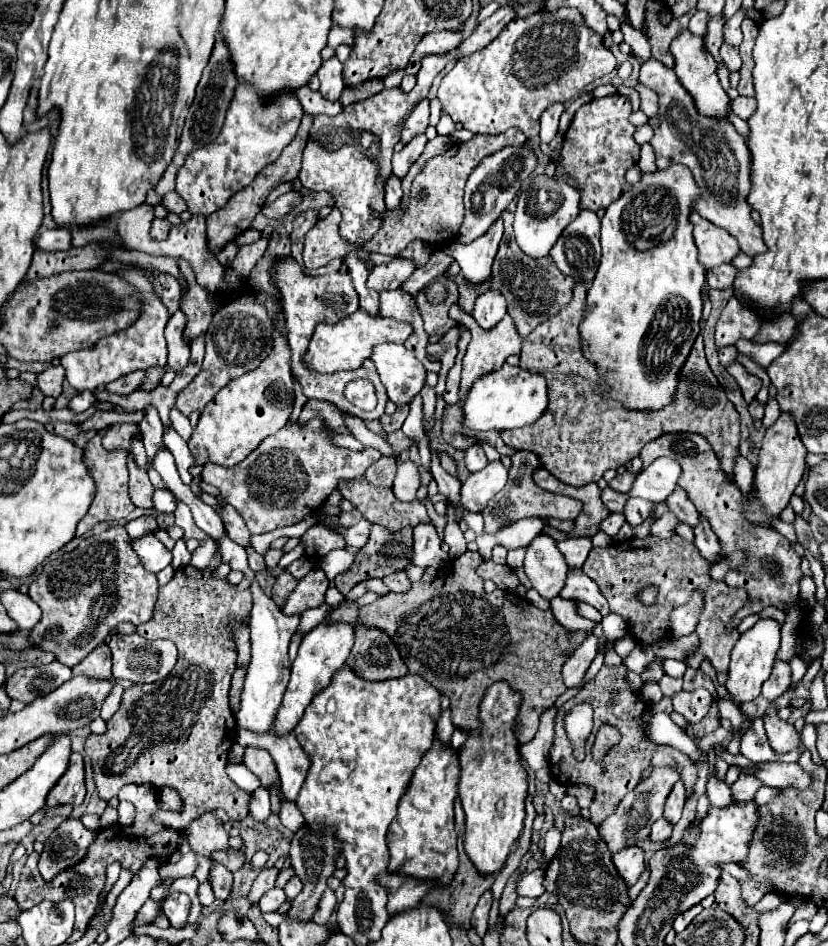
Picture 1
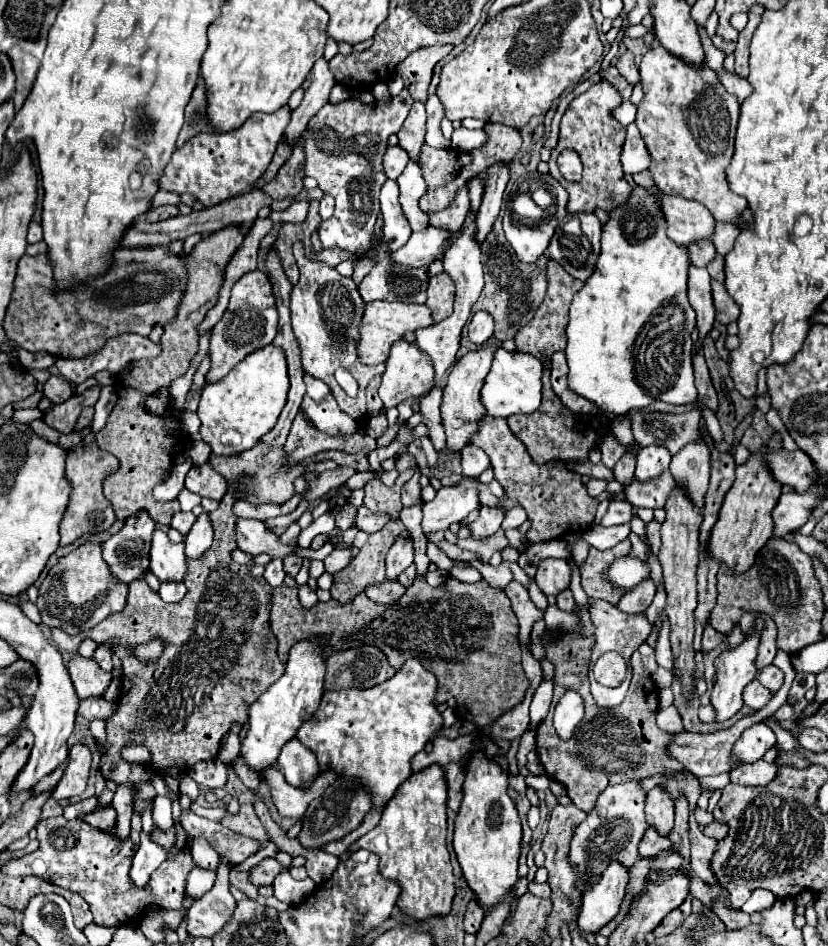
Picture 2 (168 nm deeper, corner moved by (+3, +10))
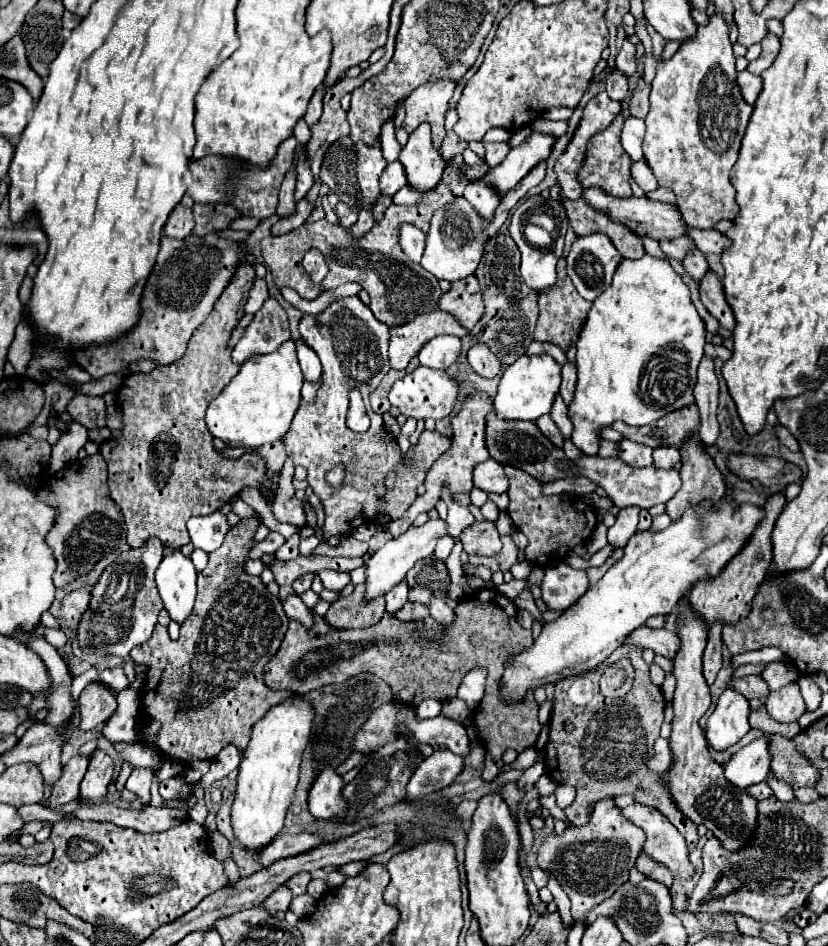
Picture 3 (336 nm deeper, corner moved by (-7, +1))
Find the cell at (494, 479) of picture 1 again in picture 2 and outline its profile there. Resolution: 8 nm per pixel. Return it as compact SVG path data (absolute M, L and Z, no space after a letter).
M466 479L458 487L442 487L430 503L422 505L422 533L446 531L450 523L460 523L470 511L480 507L476 479Z

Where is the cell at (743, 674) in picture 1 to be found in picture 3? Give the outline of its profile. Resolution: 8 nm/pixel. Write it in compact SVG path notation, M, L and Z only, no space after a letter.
M726 688L706 724L706 738L710 746L714 750L726 750L728 746L736 744L750 730L748 716L750 704L744 694Z

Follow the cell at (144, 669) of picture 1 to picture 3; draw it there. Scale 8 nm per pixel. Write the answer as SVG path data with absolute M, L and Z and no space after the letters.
M118 666L118 668L106 668L100 672L100 680L106 682L112 690L124 690L126 688L126 676L124 676L124 670Z

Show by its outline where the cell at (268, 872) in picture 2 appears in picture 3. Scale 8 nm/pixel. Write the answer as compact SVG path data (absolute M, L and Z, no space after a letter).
M304 872L304 874L294 874L288 882L284 882L284 886L286 886L294 896L298 896L298 894L304 894L304 892L306 892L306 886L308 886L310 880L312 880L312 878L310 878L308 872Z

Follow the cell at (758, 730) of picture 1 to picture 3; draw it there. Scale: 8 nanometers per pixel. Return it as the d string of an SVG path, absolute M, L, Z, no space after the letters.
M760 736L754 742L750 742L748 746L744 746L740 752L736 752L724 764L724 774L734 786L746 788L750 784L762 782L768 774L770 764L772 764L770 738Z

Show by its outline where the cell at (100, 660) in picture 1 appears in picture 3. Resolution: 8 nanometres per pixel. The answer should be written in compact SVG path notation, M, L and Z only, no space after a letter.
M90 682L80 694L80 728L102 726L116 710L116 694L102 682Z

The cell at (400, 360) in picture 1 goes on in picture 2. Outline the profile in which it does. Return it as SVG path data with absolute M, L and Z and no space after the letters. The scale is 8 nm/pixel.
M398 341L390 349L386 371L378 395L386 409L398 407L406 399L420 399L434 389L434 369L430 359L416 345Z

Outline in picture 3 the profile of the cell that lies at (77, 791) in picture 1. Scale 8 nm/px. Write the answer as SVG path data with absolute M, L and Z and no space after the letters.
M94 750L84 780L80 784L80 796L86 802L96 802L106 796L108 782L112 780L112 766L112 758L106 752Z

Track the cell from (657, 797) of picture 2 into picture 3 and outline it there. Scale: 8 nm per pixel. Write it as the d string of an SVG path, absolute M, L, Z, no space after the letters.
M632 804L624 808L624 816L632 818L636 826L646 830L648 834L648 842L644 844L646 854L668 866L674 878L692 876L694 868L688 860L684 836L678 832L678 828L672 822L668 822L668 818L664 818L660 810L646 804Z

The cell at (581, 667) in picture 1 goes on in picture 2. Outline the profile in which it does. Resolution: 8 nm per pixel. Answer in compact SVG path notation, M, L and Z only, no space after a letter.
M592 601L590 607L592 621L596 625L596 647L592 651L592 663L610 651L619 653L626 663L639 646L646 642L652 633L652 623L644 613L628 615L620 611L616 605L606 601Z

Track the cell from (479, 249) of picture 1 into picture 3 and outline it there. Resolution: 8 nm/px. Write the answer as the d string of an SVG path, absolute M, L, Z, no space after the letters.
M532 134L518 148L512 148L508 156L494 168L490 168L480 180L490 184L500 198L504 198L540 160L546 160L552 150L554 138Z

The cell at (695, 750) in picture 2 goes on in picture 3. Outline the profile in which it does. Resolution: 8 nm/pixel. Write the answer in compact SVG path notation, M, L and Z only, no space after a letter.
M658 738L656 740L656 756L652 758L652 770L654 772L666 772L674 764L674 754L670 750L668 738Z

